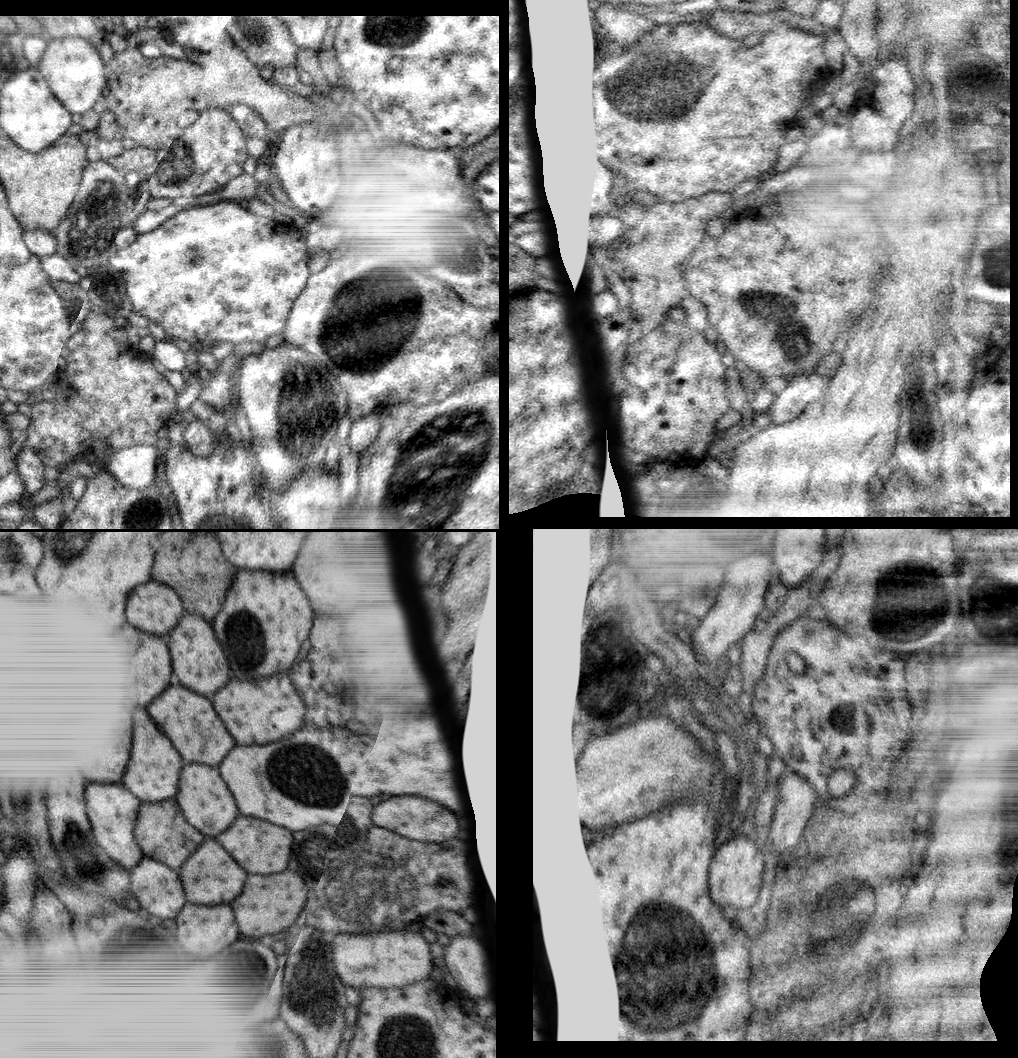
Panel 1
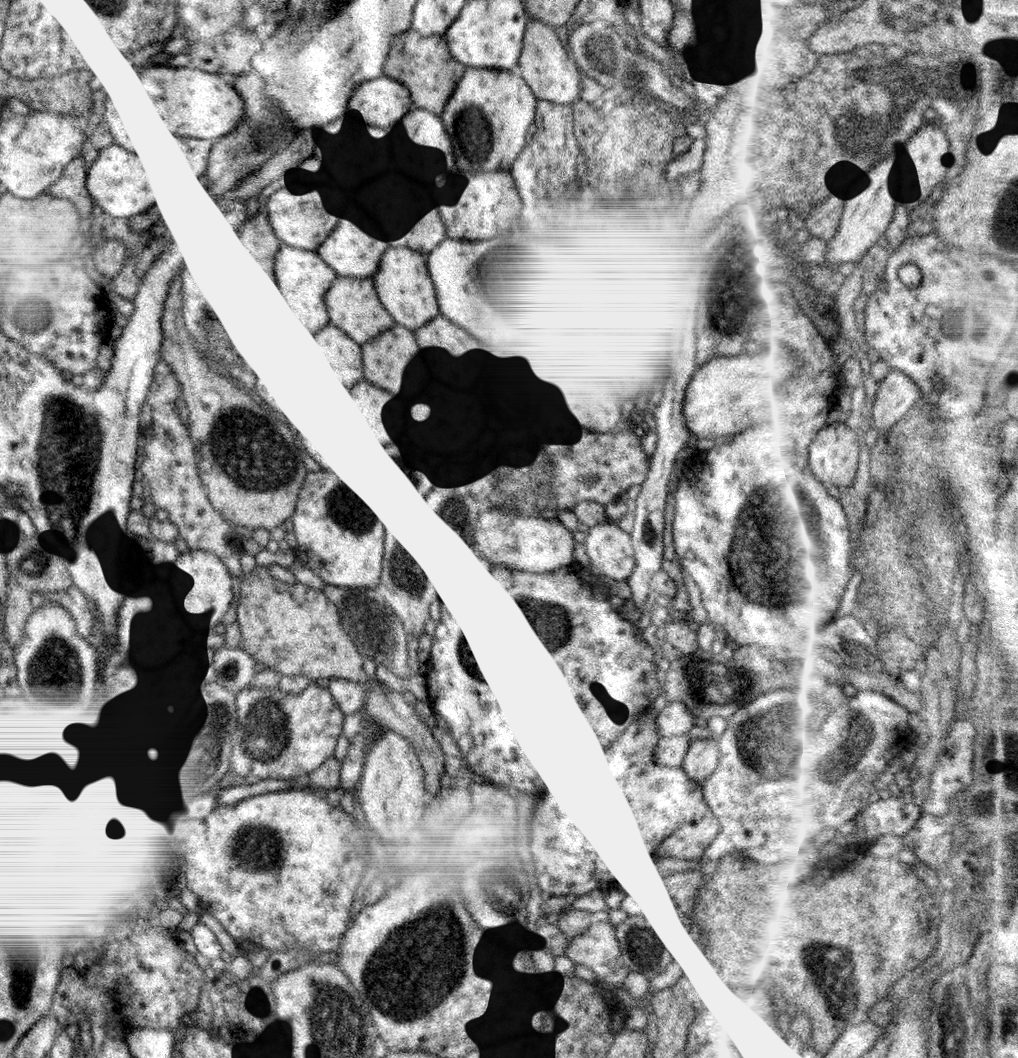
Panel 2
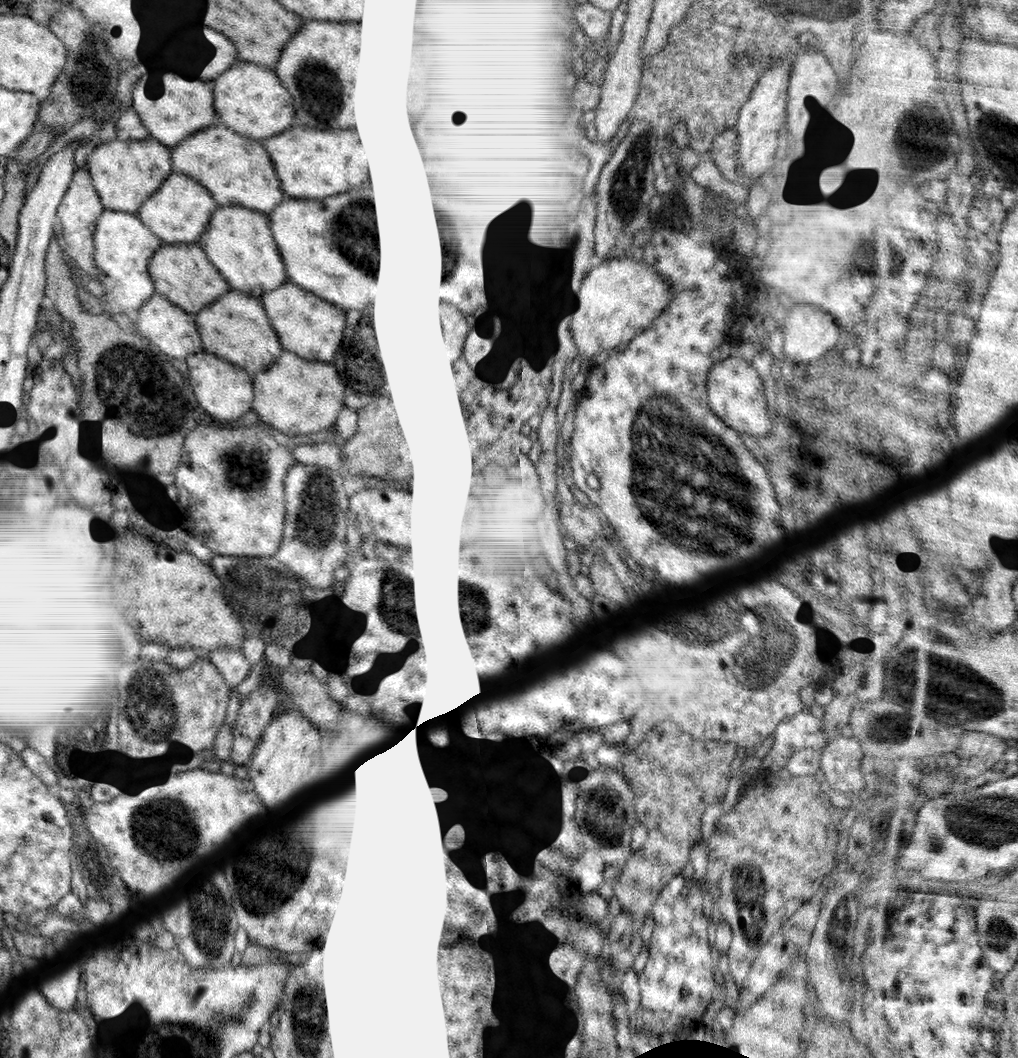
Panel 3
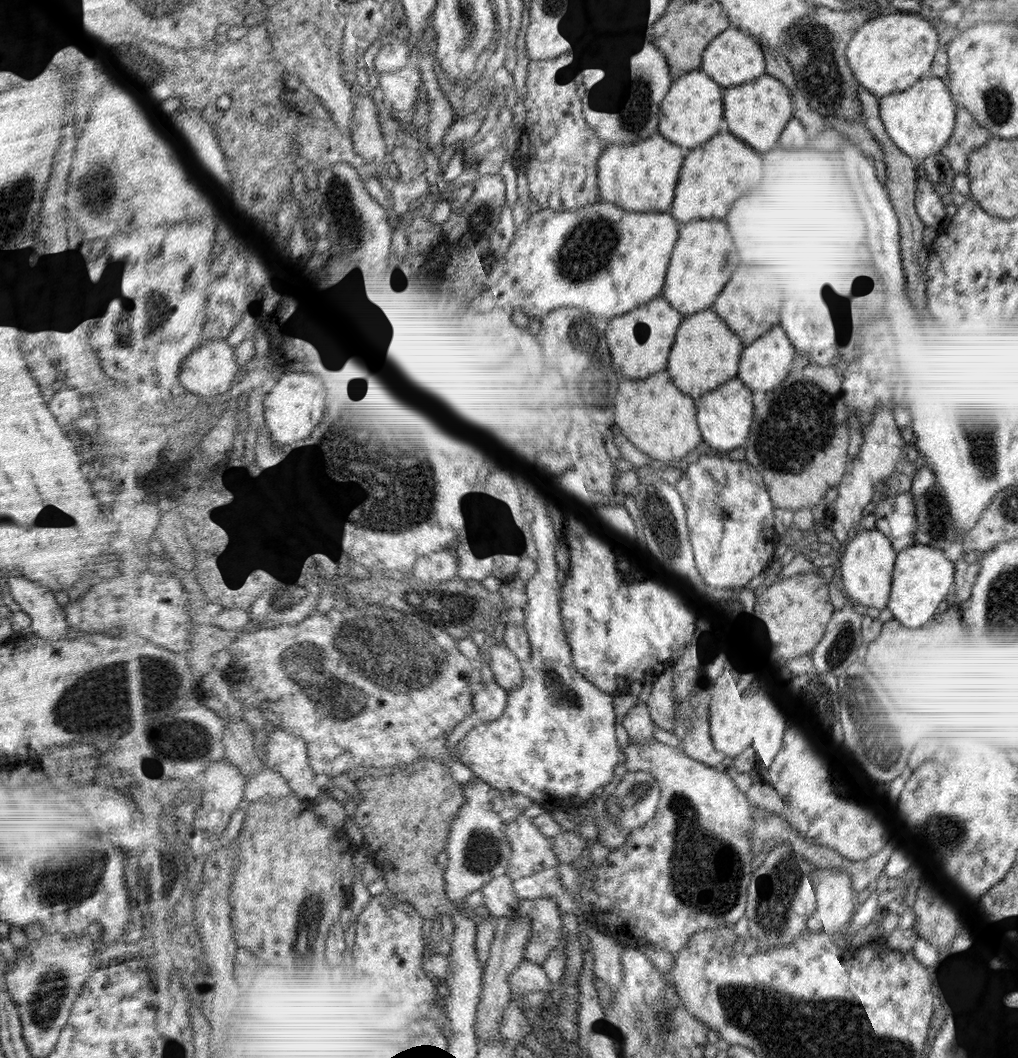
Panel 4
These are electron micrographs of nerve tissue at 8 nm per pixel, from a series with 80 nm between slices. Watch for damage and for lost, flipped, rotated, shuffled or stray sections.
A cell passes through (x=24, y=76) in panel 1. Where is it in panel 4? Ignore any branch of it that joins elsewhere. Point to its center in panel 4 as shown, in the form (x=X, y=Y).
(x=921, y=580)

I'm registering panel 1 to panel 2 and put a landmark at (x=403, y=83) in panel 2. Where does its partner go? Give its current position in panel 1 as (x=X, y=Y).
(x=171, y=589)

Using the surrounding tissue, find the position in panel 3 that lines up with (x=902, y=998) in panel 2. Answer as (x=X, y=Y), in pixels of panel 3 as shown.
(x=802, y=915)

